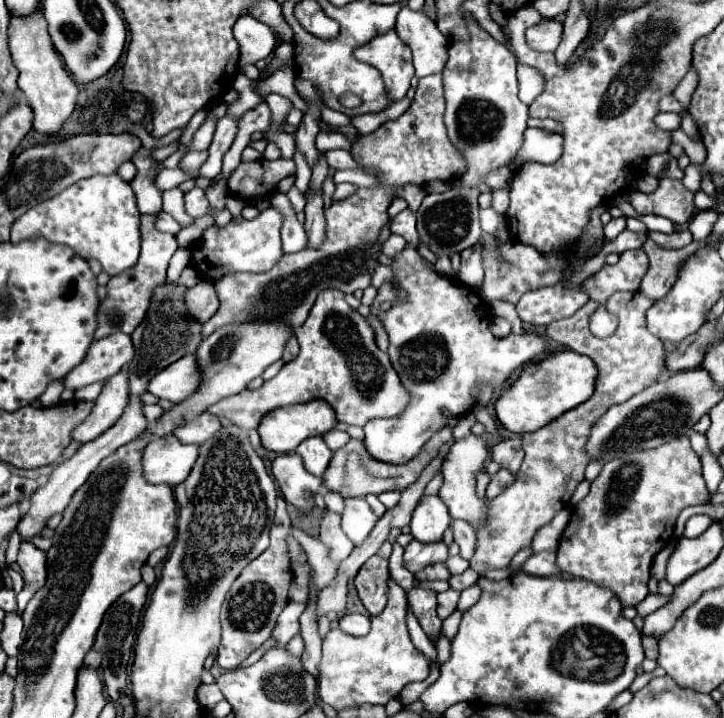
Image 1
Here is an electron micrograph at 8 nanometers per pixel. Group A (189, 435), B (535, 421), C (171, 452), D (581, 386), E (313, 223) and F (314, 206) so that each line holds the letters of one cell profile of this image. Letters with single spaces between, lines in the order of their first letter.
A
B D
C
E F

